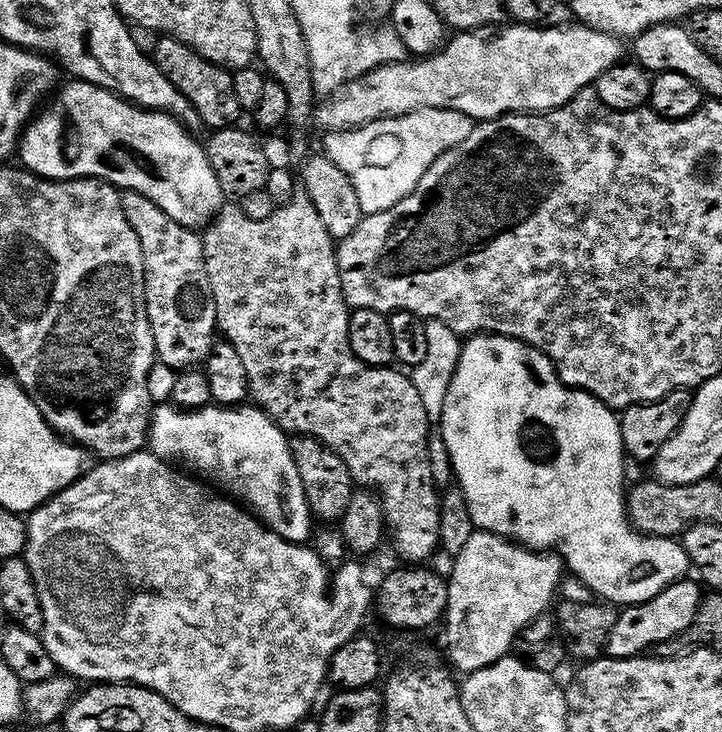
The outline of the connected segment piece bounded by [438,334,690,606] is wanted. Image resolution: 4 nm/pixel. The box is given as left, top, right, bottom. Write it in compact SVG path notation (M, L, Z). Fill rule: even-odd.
M477 334L467 341L460 349L460 361L454 370L450 382L450 390L446 390L446 402L442 410L442 418L438 431L444 435L446 450L452 459L452 471L458 481L458 487L463 492L469 506L470 518L481 532L495 532L513 542L528 542L532 532L540 532L536 536L535 547L540 550L560 550L564 548L565 557L572 556L579 550L588 560L580 560L574 568L575 575L590 588L601 601L609 605L631 606L644 604L650 598L662 594L672 584L685 579L690 572L690 561L683 543L667 536L645 536L636 531L628 522L628 501L626 499L626 483L623 478L623 460L625 458L620 416L608 405L603 404L596 396L582 392L578 388L568 389L556 373L556 367L548 356L543 356L536 348L530 348L521 340L512 340L508 336L493 336Z

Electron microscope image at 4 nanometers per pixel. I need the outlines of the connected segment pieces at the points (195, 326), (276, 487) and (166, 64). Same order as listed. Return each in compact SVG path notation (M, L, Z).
M125 191L122 195L122 210L130 218L130 226L136 228L138 242L144 251L144 289L150 327L154 334L156 359L161 364L175 370L192 370L203 365L212 352L218 336L216 326L216 303L210 286L204 257L204 241L193 229L184 228L174 218L170 218L150 198L137 192Z
M161 403L152 413L151 424L148 428L147 447L150 449L153 456L157 456L161 460L173 466L179 466L181 469L187 470L189 473L195 474L197 477L211 482L217 489L225 488L225 490L220 490L223 490L229 497L231 497L231 499L243 505L243 507L247 509L247 511L251 512L261 524L266 525L271 532L277 532L279 536L286 538L291 542L291 544L307 545L309 541L313 539L314 517L312 511L308 508L308 503L306 502L306 490L302 490L302 478L298 474L298 466L294 462L294 454L292 453L292 446L289 437L283 430L280 429L279 426L276 425L274 420L271 420L271 418L264 413L263 408L259 406L251 406L252 408L246 407L247 406L207 406L204 408L199 408L196 411L183 411L173 406L171 403Z
M161 35L156 44L154 59L158 70L170 78L174 86L198 110L201 125L208 130L219 130L231 128L237 123L236 120L242 116L242 109L239 106L238 97L235 94L233 73L227 68L219 68L216 64L211 64L206 58L202 58L190 46L186 46L181 40L175 40L172 36Z

